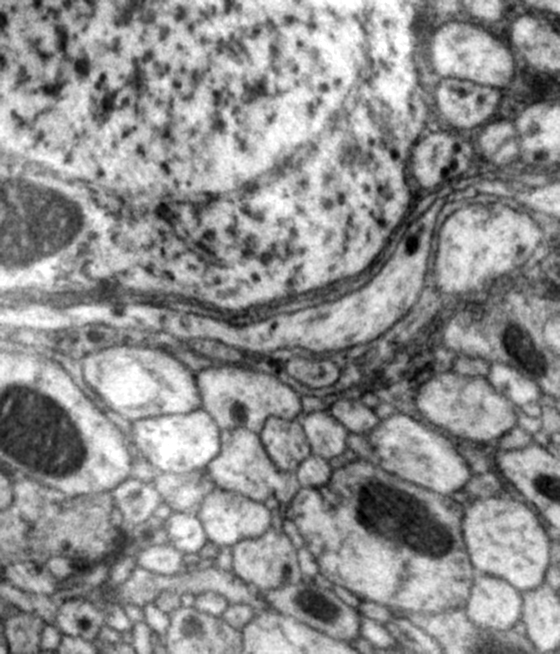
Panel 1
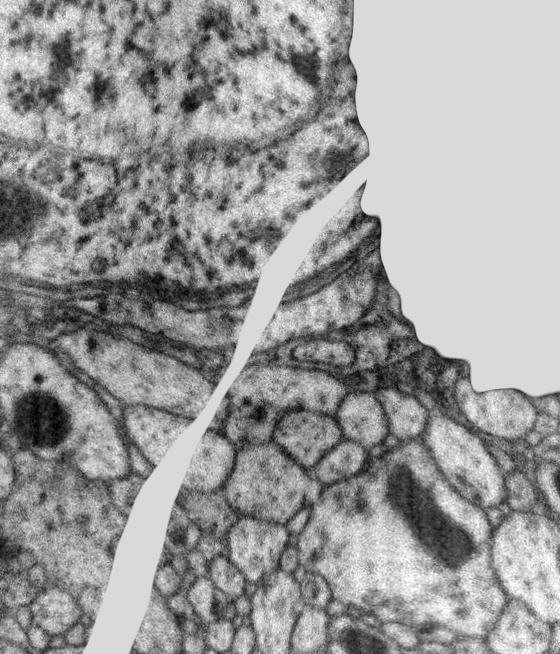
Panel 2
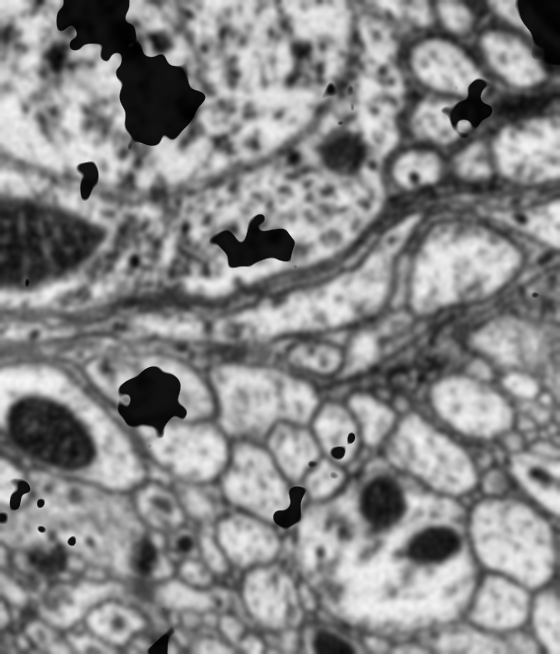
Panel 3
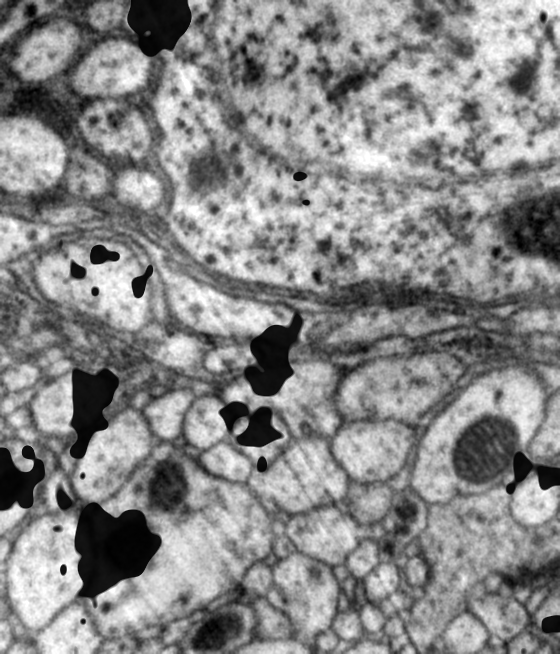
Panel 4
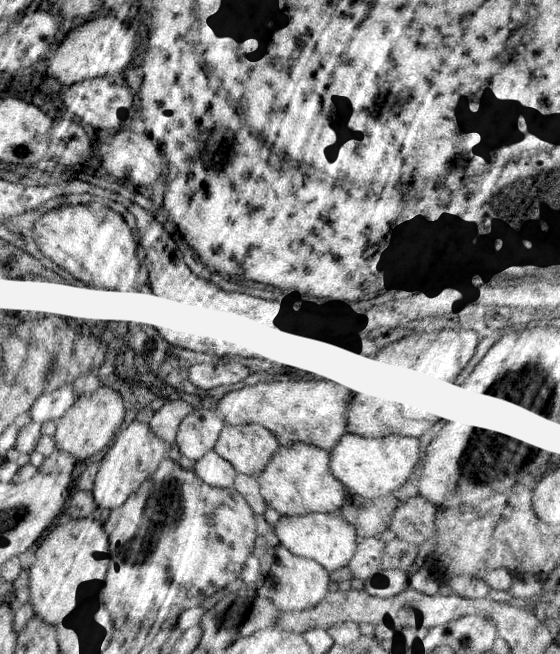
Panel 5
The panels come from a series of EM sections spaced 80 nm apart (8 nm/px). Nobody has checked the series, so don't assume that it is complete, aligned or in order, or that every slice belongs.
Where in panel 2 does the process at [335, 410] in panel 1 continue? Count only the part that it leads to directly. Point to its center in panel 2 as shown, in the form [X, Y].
[405, 416]

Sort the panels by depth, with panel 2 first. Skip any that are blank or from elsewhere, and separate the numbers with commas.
2, 4, 3, 5, 1

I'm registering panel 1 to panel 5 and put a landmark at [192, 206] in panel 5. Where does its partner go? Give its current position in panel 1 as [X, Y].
[377, 208]

